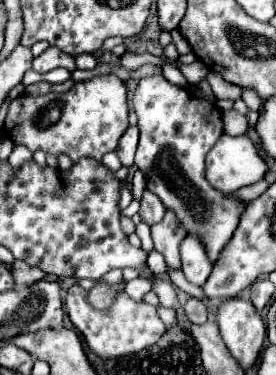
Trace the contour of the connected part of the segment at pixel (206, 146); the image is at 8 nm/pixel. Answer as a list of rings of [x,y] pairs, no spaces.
[[[164,76],[142,78],[134,92],[132,108],[138,114],[140,126],[136,166],[144,172],[146,180],[150,180],[146,188],[152,190],[168,210],[176,212],[180,226],[206,242],[208,254],[212,262],[216,262],[246,208],[246,202],[226,198],[226,194],[212,190],[204,178],[204,158],[224,132],[220,110],[202,98],[194,98],[188,90],[170,84]]]

